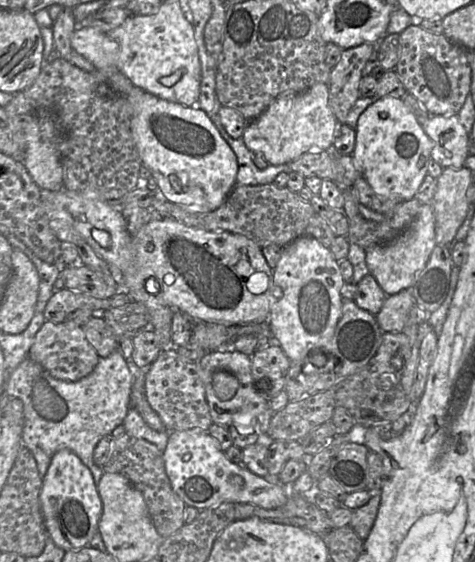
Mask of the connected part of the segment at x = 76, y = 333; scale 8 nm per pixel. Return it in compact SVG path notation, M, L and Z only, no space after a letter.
M81 307L71 313L64 322L45 321L35 335L28 357L59 380L77 381L87 376L94 370L100 358L87 341L82 327L95 315L96 312L89 307Z

